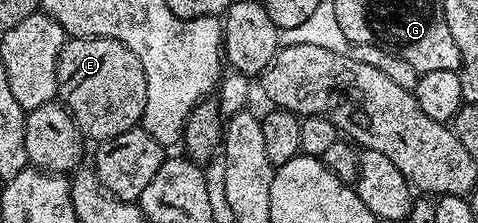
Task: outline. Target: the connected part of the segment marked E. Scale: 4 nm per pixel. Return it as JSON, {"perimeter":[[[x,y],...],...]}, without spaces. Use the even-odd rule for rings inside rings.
{"perimeter":[[[84,36],[68,39],[61,54],[57,58],[57,96],[64,108],[75,119],[79,132],[88,141],[102,142],[117,134],[125,134],[125,130],[140,127],[145,110],[145,70],[133,54],[119,40],[110,40],[104,36]]]}

